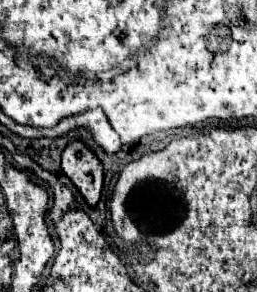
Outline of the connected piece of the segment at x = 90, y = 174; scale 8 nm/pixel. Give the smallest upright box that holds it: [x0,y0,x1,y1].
[61,140,103,206]

